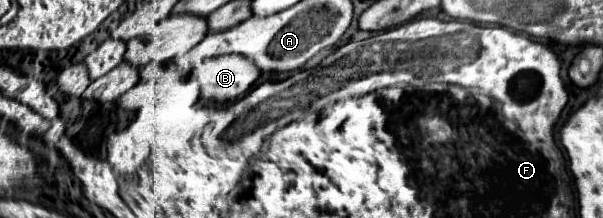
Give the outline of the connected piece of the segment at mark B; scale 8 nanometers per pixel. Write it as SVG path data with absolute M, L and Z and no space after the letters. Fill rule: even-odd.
M237 54L225 58L207 58L199 70L199 98L231 104L247 94L259 74L261 72L251 62L237 58Z

